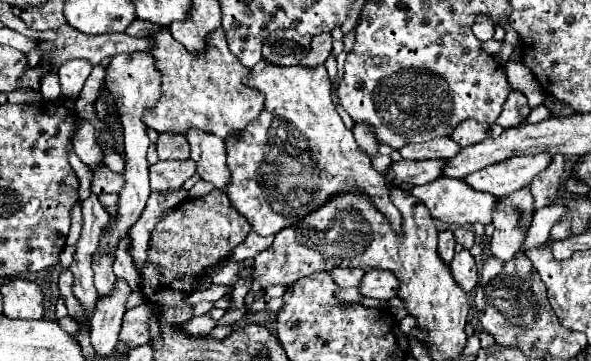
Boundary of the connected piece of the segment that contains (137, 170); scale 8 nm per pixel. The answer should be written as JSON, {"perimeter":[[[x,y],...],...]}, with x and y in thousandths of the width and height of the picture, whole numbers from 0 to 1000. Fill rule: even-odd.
{"perimeter":[[[201,147],[198,158],[188,163],[188,175],[178,191],[178,241],[188,252],[188,263],[195,263],[201,335],[208,352],[212,474],[205,479],[205,490],[212,496],[212,512],[201,529],[201,551],[198,551],[198,590],[195,590],[198,607],[195,607],[195,618],[184,623],[184,645],[174,645],[174,657],[168,662],[164,701],[195,701],[201,668],[218,645],[218,634],[235,607],[235,596],[249,562],[249,546],[255,535],[252,452],[245,440],[245,424],[249,424],[249,407],[255,391],[249,380],[249,352],[239,335],[239,324],[242,324],[245,302],[255,302],[262,291],[269,252],[272,252],[272,208],[262,186],[259,152],[255,147]]]}

